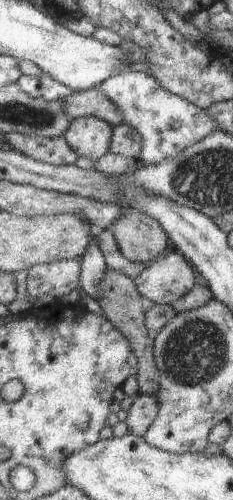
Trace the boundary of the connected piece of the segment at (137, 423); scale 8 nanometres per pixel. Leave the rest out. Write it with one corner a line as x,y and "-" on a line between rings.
139,393
125,420
129,432
143,437
147,430
153,426
153,423
156,422
159,405
157,397

